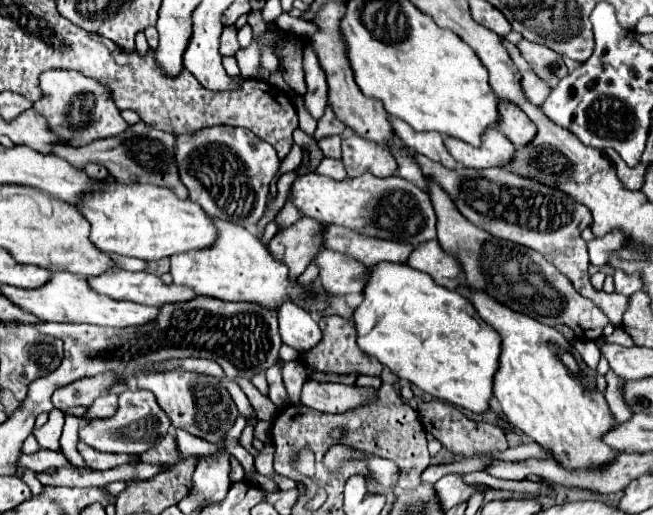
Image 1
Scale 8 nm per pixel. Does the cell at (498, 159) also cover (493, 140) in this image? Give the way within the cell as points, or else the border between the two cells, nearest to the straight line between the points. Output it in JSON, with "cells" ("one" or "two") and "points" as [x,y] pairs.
{"cells":"one","points":[[496,150]]}

